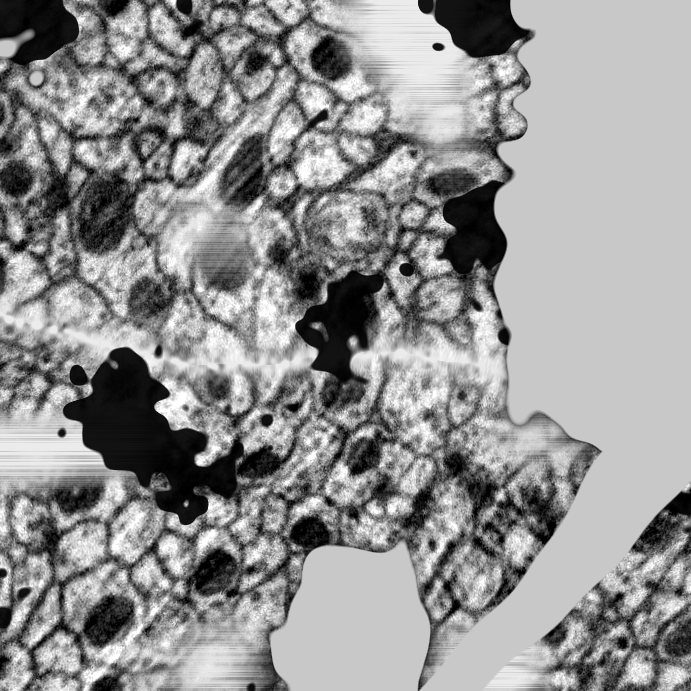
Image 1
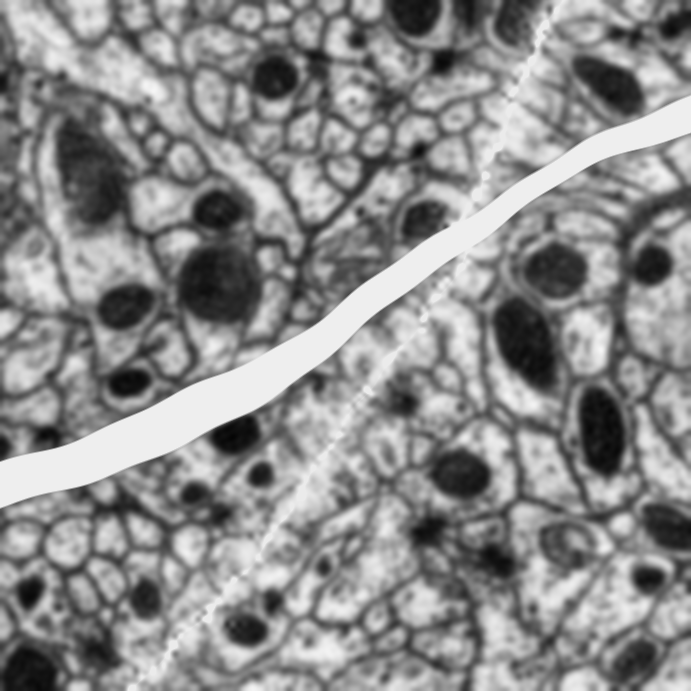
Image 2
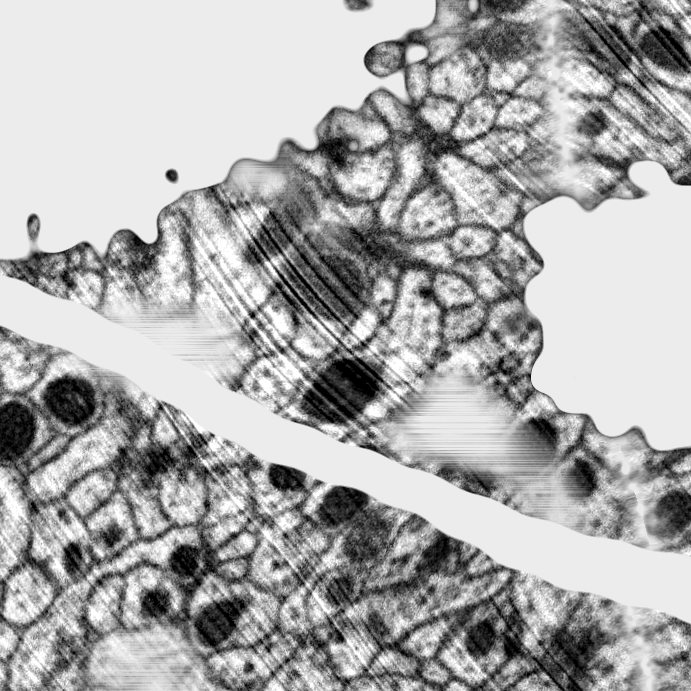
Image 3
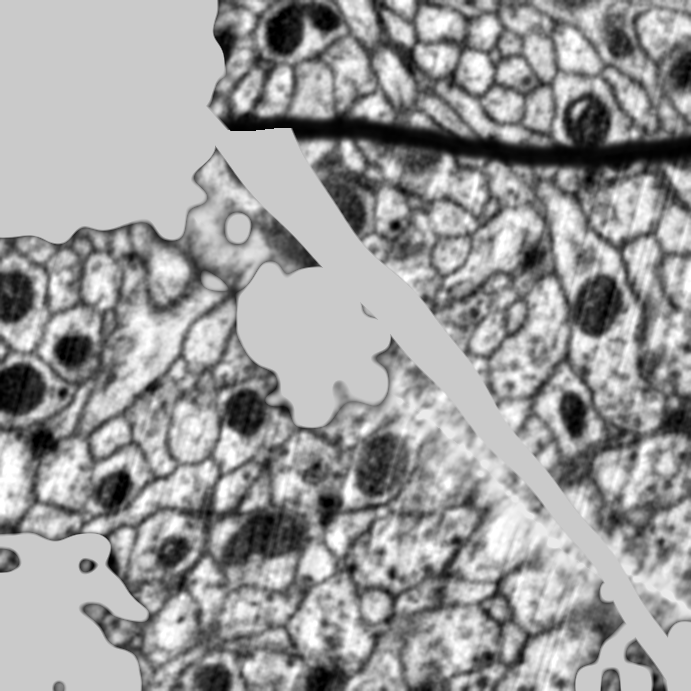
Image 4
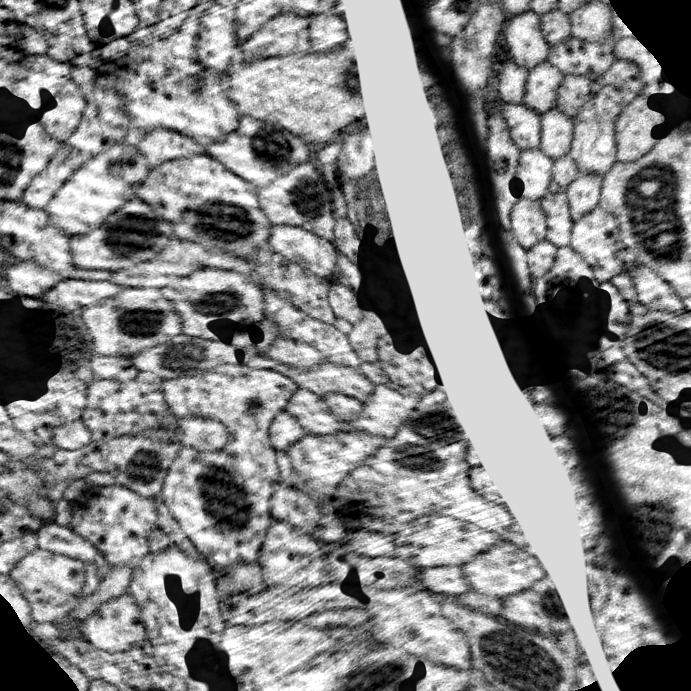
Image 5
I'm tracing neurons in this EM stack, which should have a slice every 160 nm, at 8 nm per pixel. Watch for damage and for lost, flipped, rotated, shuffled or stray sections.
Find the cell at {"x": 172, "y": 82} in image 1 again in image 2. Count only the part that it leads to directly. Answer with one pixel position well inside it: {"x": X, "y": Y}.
{"x": 158, "y": 47}

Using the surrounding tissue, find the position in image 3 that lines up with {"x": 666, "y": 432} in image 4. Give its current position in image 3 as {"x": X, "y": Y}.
{"x": 667, "y": 473}

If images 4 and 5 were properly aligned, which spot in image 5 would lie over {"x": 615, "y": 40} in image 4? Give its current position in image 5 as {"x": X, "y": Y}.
{"x": 628, "y": 278}

